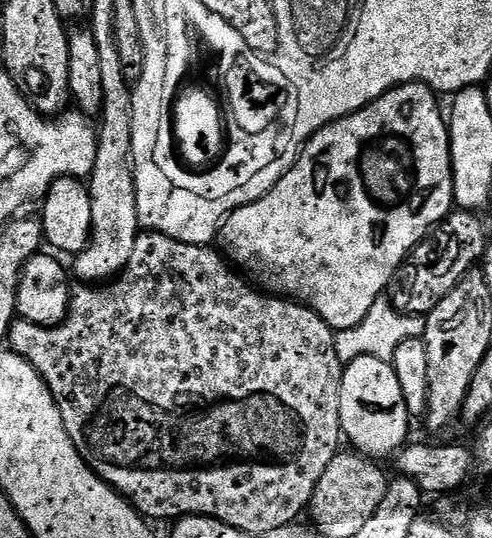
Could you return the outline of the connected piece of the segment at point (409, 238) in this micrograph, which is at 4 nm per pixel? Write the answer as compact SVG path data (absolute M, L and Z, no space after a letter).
M411 81L388 89L377 101L372 101L356 113L346 115L337 121L331 121L326 127L319 129L305 143L295 163L282 175L282 179L278 179L278 183L268 194L254 203L243 205L224 218L218 230L218 245L223 256L237 270L247 274L257 286L265 285L265 287L260 287L267 290L269 294L279 295L285 299L295 299L299 304L314 310L334 331L349 329L362 323L370 307L374 307L374 303L385 296L386 290L392 284L392 278L396 275L396 270L407 261L408 254L454 209L452 138L448 135L448 121L445 114L444 117L440 114L440 105L436 100L438 100L436 90L424 85L421 81Z

